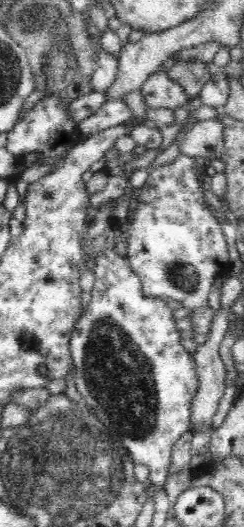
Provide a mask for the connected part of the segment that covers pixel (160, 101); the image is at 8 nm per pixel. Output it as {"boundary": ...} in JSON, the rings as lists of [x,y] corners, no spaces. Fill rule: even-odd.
{"boundary":[[[167,71],[154,72],[141,88],[145,104],[151,109],[174,110],[190,99],[180,84],[167,76]]]}

